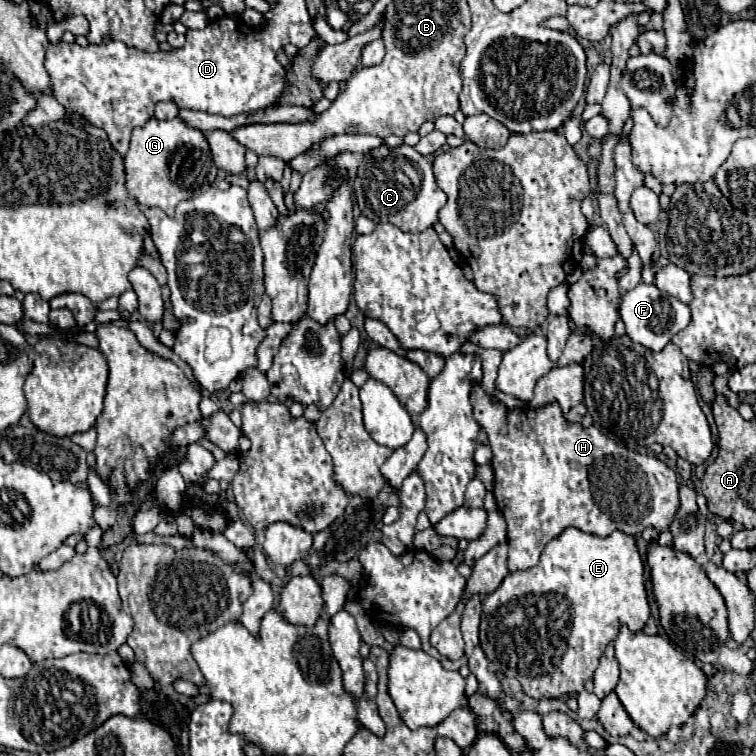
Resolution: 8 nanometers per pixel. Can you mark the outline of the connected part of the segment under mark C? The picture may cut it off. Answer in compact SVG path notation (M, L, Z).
M409 145L395 149L377 147L359 165L355 177L355 199L363 215L375 223L393 223L401 231L423 231L437 223L439 209L447 203L447 195L435 183L431 163Z

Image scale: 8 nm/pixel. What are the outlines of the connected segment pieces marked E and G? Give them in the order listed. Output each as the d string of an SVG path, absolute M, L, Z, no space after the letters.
M567 527L559 537L549 541L549 547L541 553L541 559L535 567L525 569L525 571L513 571L509 573L499 589L483 599L483 617L481 617L481 629L479 629L479 639L481 639L481 649L485 651L487 659L495 665L497 671L501 671L505 677L515 677L519 679L523 693L533 697L533 699L549 699L549 697L561 697L567 693L581 693L585 689L585 683L593 679L593 673L599 665L599 657L603 655L603 649L615 641L619 627L625 623L631 631L641 631L651 615L651 607L647 601L647 591L645 591L645 567L637 549L637 541L633 535L627 535L623 531L613 531L607 537L597 537L591 533L583 533L575 527Z
M153 117L143 127L133 129L131 147L125 155L125 173L127 189L141 205L159 207L171 217L181 201L195 197L215 179L217 167L211 159L209 143L199 129L189 127L179 117L171 121Z

